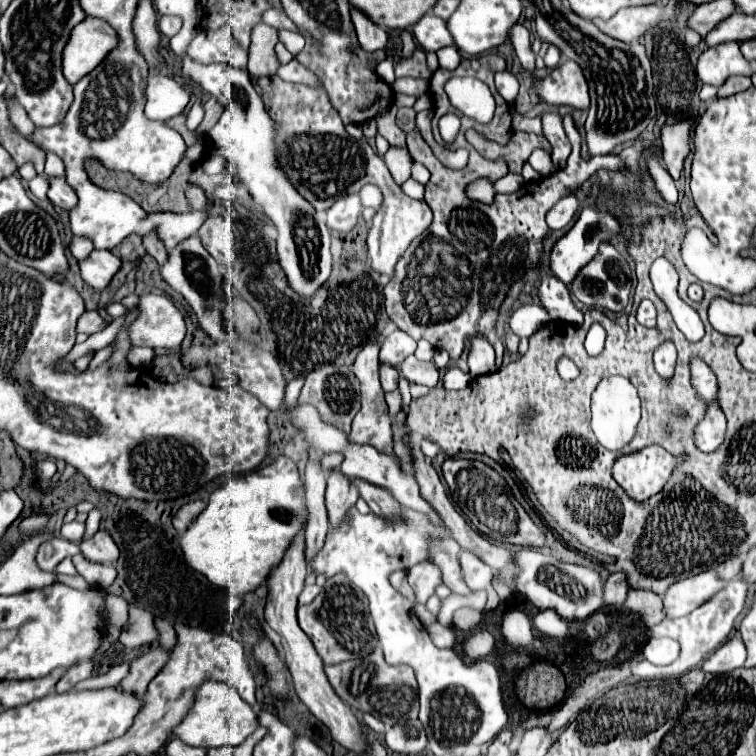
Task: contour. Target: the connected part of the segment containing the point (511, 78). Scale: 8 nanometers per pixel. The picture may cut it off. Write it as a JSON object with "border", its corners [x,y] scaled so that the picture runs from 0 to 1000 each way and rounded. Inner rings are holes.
{"border":[[[669,93],[659,95],[656,98],[656,119],[672,138],[680,138],[683,127],[685,127],[685,106],[683,106],[683,101],[669,95]]]}

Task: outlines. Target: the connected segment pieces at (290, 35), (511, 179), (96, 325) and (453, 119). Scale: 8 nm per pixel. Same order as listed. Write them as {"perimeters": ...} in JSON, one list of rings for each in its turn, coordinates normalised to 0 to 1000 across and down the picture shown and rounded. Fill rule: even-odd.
{"perimeters":[[[[370,40],[370,42],[368,42],[368,48],[370,48],[370,56],[378,61],[378,66],[381,66],[381,69],[386,69],[389,74],[402,63],[402,50],[399,50],[397,45],[392,45],[392,42]]],[[[669,230],[667,235],[661,235],[661,238],[653,243],[653,249],[656,249],[656,254],[669,254],[669,257],[675,257],[675,254],[683,254],[690,243],[693,243],[693,235],[690,235],[690,233],[685,233],[685,230]]],[[[122,410],[122,413],[111,413],[111,415],[108,415],[108,421],[103,423],[103,434],[101,434],[101,439],[124,442],[124,439],[138,437],[140,431],[143,431],[143,426],[140,426],[127,410]]],[[[590,151],[582,156],[582,177],[587,183],[587,188],[598,188],[601,180],[608,175],[608,159],[603,151]]]]}

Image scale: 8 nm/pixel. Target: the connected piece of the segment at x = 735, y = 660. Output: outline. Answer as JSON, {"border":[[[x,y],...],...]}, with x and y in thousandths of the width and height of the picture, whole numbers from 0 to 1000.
{"border":[[[974,839],[968,841],[958,854],[952,854],[931,878],[929,884],[934,889],[966,889],[979,881],[984,881],[987,873],[987,857],[981,844]]]}

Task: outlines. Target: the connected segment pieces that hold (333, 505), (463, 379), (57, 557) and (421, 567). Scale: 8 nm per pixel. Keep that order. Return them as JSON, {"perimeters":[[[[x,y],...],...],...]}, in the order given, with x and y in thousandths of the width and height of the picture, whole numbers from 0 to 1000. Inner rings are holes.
{"perimeters":[[[[439,622],[434,627],[434,646],[431,646],[431,672],[437,680],[437,693],[447,696],[458,675],[468,669],[471,661],[474,661],[471,643],[455,627],[450,627],[450,622]]],[[[595,484],[586,500],[586,513],[589,516],[608,516],[622,507],[620,493],[615,493],[603,484]]],[[[71,712],[71,714],[63,714],[63,717],[53,720],[50,733],[48,733],[48,743],[50,743],[53,754],[69,757],[77,743],[82,743],[87,735],[98,735],[103,730],[106,730],[103,720],[90,717],[85,712]]],[[[556,743],[553,749],[545,749],[537,754],[540,762],[540,772],[548,778],[553,796],[563,796],[574,778],[585,770],[582,765],[582,754],[571,746],[571,743]]]]}

